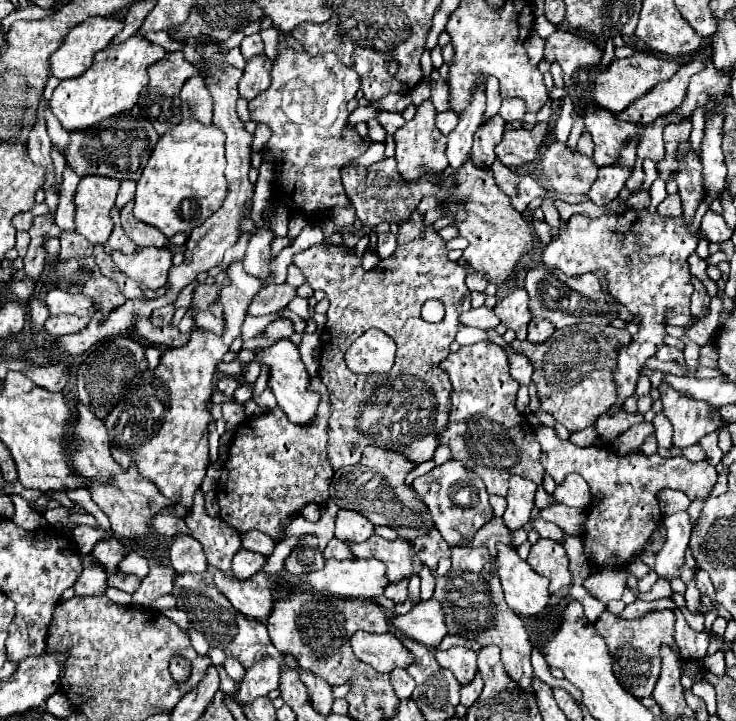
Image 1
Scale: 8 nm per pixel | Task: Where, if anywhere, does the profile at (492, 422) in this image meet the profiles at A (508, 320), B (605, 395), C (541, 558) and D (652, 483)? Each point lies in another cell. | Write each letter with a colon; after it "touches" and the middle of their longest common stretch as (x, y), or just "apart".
A: apart
B: touches (509, 367)
C: apart
D: touches (539, 449)

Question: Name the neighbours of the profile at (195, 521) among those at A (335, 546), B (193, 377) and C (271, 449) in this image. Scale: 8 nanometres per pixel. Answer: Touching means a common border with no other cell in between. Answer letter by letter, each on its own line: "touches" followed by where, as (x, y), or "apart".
A: apart
B: touches (193, 502)
C: touches (230, 525)

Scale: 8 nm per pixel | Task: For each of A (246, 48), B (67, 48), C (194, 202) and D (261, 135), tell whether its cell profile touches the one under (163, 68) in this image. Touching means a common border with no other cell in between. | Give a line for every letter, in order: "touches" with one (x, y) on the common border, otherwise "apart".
A: apart
B: apart
C: touches (173, 126)
D: apart

